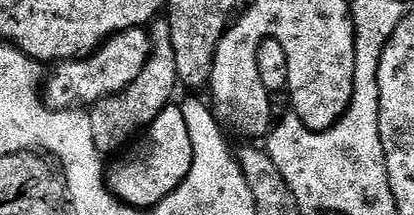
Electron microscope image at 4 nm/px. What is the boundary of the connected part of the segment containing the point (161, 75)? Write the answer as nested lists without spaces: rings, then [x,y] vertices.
[[[163,18],[156,19],[150,34],[153,45],[151,57],[145,62],[141,74],[137,74],[137,78],[133,78],[133,82],[129,82],[125,90],[90,105],[93,142],[100,154],[115,151],[118,153],[126,149],[140,135],[141,130],[146,130],[155,121],[157,114],[161,114],[161,110],[165,110],[168,104],[172,103],[174,96],[171,95],[174,94],[175,88],[180,87],[170,23]]]

